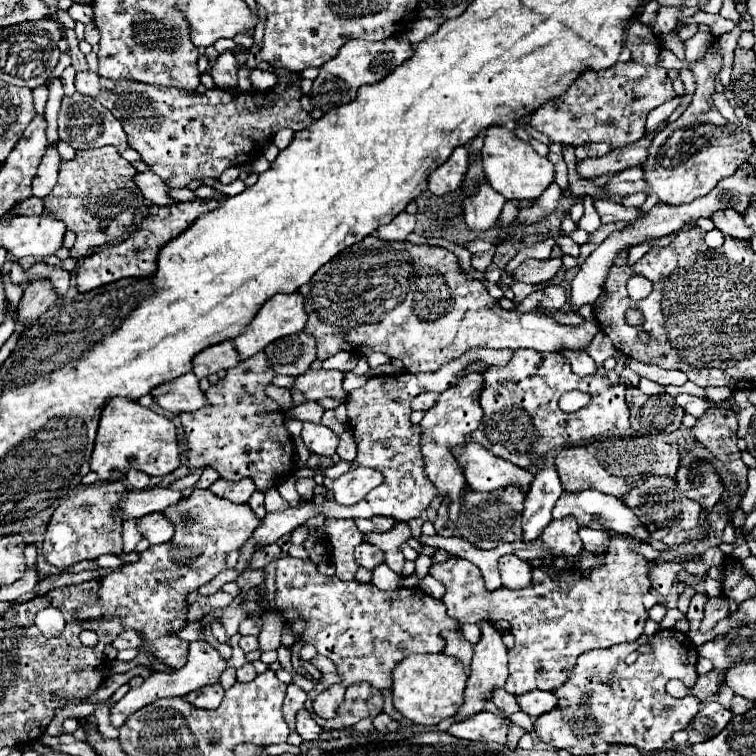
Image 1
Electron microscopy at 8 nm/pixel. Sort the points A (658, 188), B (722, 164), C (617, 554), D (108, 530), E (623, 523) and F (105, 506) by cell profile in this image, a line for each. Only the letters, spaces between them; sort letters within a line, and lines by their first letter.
A B
C
D F
E

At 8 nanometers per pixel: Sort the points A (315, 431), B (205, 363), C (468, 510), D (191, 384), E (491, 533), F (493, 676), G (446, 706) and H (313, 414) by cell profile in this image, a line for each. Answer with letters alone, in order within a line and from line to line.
A
B
C E
D
F
G
H

